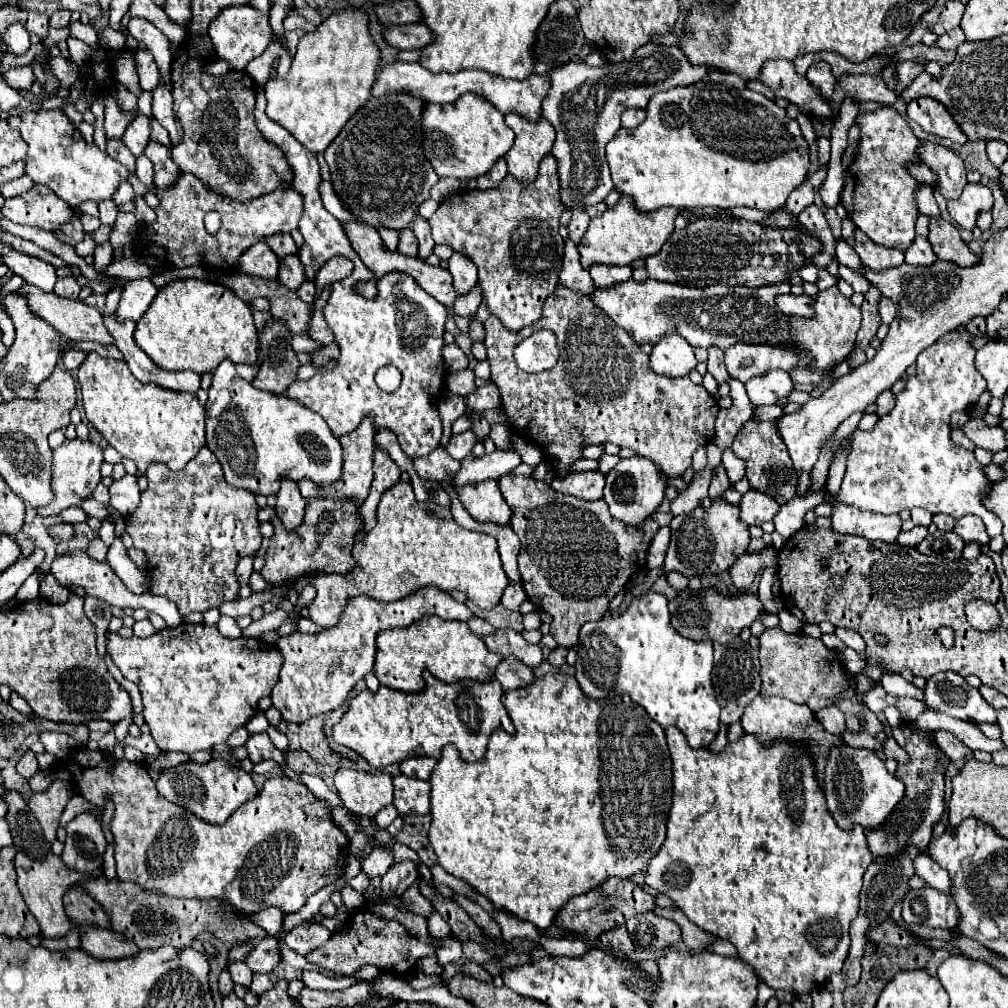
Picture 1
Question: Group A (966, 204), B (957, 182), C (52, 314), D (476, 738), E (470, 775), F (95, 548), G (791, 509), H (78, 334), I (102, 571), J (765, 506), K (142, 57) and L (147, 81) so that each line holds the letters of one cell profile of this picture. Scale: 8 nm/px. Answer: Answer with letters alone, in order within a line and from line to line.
A
B
C H
D
E
F
G
I
J
K L

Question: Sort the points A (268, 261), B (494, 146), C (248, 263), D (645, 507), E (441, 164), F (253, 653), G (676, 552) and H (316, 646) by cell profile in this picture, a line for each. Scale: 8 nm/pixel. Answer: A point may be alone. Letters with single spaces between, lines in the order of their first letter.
A C
B E
D
F
G
H

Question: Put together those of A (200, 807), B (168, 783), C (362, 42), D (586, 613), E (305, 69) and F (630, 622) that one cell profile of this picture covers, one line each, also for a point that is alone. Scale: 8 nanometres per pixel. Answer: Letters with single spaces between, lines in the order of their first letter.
A B
C E
D
F

